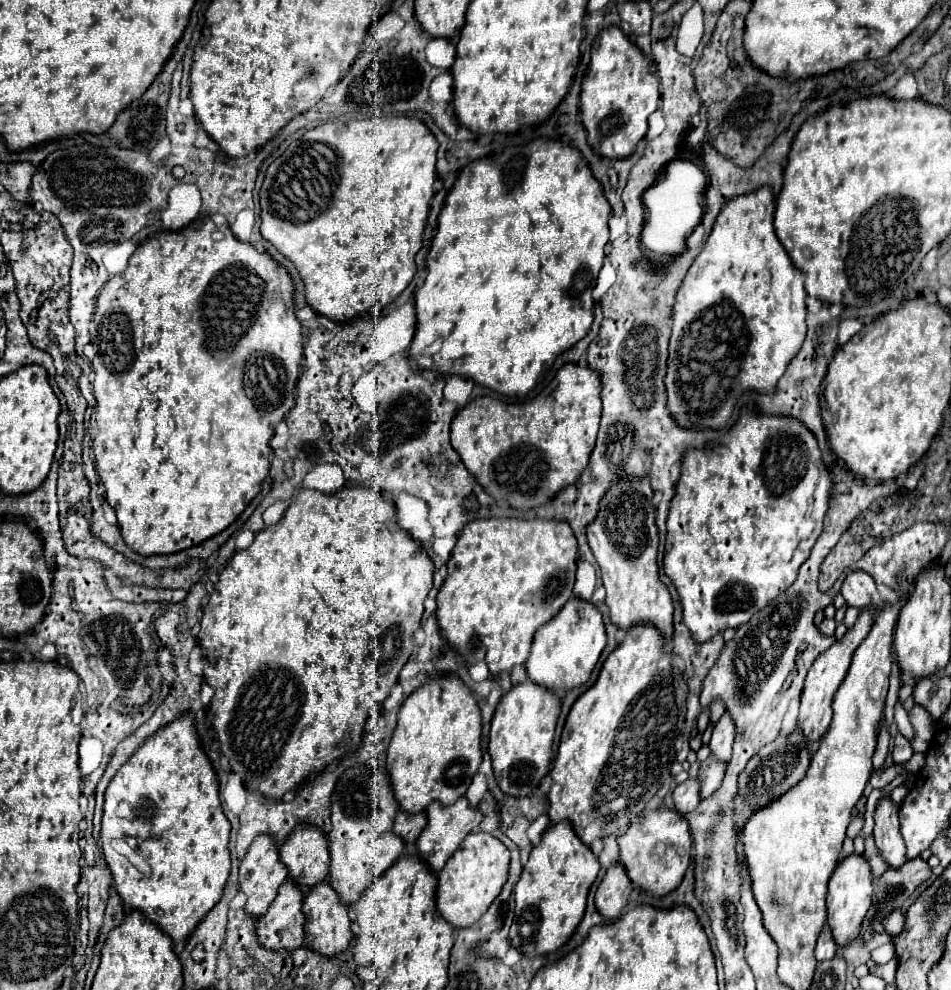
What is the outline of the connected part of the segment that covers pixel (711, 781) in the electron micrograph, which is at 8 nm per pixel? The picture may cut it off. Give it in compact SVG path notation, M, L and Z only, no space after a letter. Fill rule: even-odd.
M710 755L710 759L706 759L700 765L700 773L698 773L698 779L700 779L700 799L708 799L720 787L722 779L724 779L724 769L726 769L726 765L716 761L712 755Z

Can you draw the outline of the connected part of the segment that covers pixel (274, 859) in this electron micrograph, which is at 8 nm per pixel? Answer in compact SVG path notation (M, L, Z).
M268 835L256 837L240 861L240 891L248 897L244 911L256 919L264 915L286 879L288 871L280 863L276 843L272 843Z

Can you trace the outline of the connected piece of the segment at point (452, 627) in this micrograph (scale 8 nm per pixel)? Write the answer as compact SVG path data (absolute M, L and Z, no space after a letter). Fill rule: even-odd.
M476 519L476 521L470 521L462 533L458 535L458 543L446 563L446 569L448 569L448 575L444 579L444 585L440 587L438 591L438 611L436 611L436 619L438 619L438 629L440 629L440 635L442 639L454 647L458 651L458 655L462 657L462 663L478 663L478 661L484 661L488 665L488 671L492 677L498 677L502 673L512 673L514 665L522 665L528 655L530 655L530 643L532 643L532 637L536 633L536 629L540 629L542 625L546 625L564 605L566 601L572 597L572 587L574 587L574 575L576 575L576 559L578 559L578 543L576 543L576 537L572 533L572 527L568 527L568 523L564 521L548 521L548 519L532 519L532 521L526 521L526 519Z

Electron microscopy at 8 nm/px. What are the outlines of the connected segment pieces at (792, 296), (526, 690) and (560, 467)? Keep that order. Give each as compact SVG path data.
M770 187L732 199L722 207L710 237L676 293L668 371L664 377L672 419L688 429L722 429L730 419L736 389L740 393L776 391L780 375L784 375L806 337L804 301L804 273L794 267L774 231L774 197Z
M526 681L514 685L508 695L502 697L492 719L488 751L492 757L492 769L498 787L504 795L526 797L538 789L542 777L550 769L554 729L560 715L560 701L556 693Z
M568 363L538 397L528 401L524 407L518 407L518 411L512 411L510 405L492 397L470 401L452 421L452 447L458 451L466 469L476 477L488 495L492 495L496 501L508 503L514 509L532 509L544 505L560 489L580 479L594 449L600 415L600 375L588 367Z

